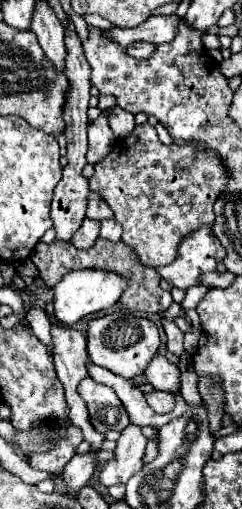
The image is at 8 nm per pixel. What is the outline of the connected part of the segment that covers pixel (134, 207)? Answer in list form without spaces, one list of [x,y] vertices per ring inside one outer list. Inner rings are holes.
[[[148,123],[138,125],[124,141],[118,139],[112,145],[112,151],[94,165],[94,175],[88,179],[90,191],[100,195],[102,201],[114,211],[114,219],[122,225],[122,241],[132,247],[138,261],[146,267],[162,267],[176,259],[178,245],[190,233],[194,233],[202,225],[212,225],[214,221],[214,201],[224,189],[224,169],[220,169],[220,161],[210,153],[204,153],[200,145],[184,145],[184,147],[166,147],[158,141],[156,129]]]

